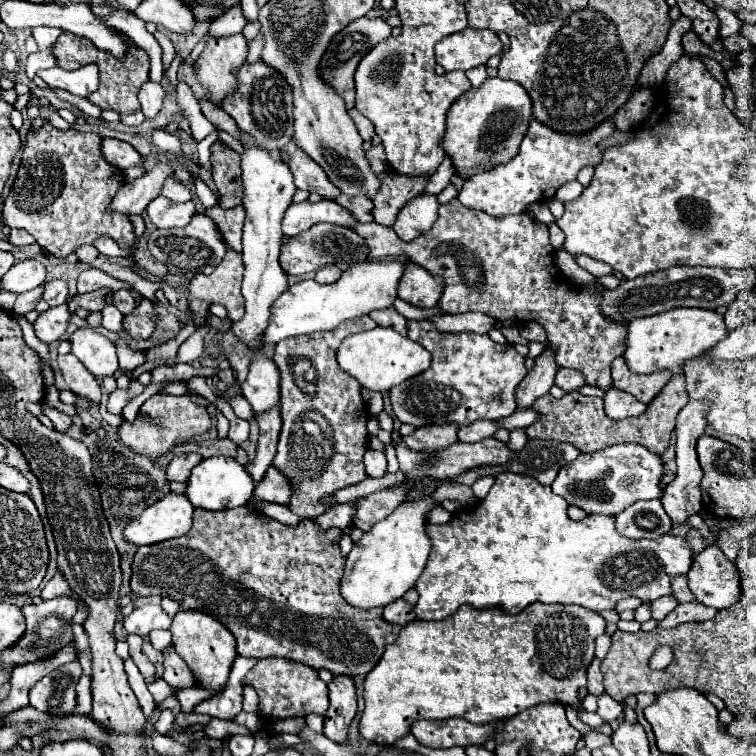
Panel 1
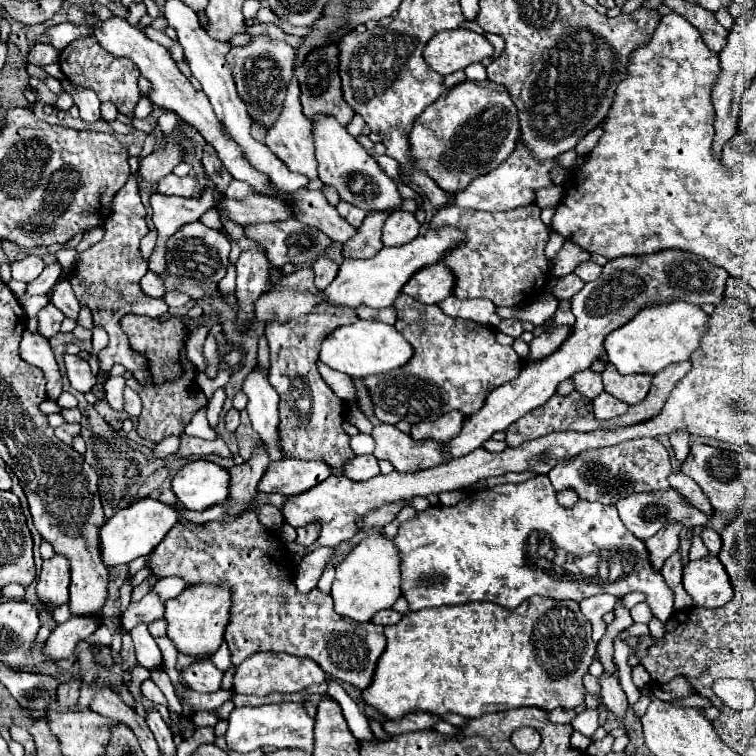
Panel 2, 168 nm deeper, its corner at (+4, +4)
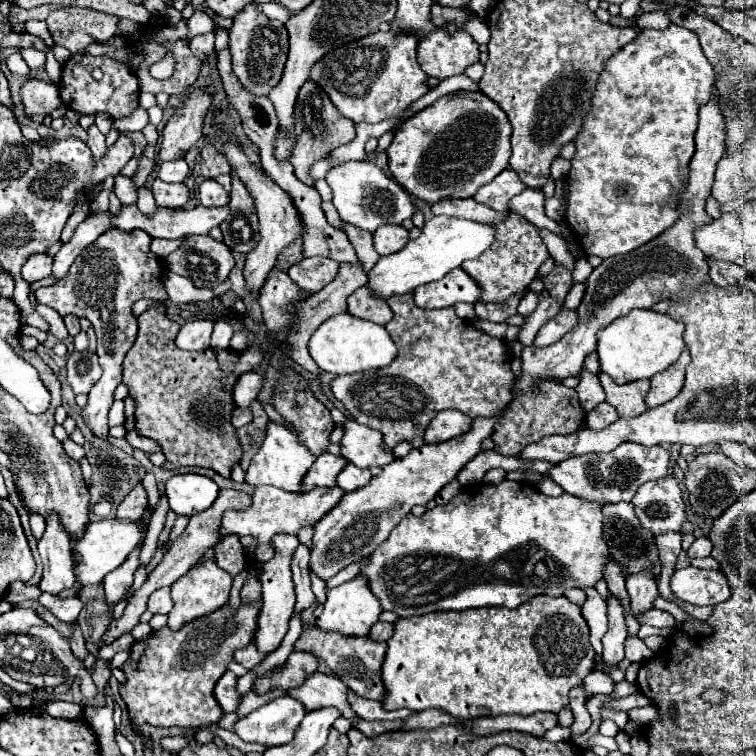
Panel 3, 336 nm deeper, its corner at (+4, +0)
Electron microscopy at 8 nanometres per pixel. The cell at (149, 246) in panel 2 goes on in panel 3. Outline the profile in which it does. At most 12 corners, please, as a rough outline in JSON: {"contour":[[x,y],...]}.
{"contour":[[139,186],[137,208],[153,214],[157,206],[147,186]]}

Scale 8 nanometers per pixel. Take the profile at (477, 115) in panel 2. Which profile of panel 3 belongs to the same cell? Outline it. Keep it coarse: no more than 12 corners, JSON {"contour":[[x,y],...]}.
{"contour":[[483,92],[397,128],[389,172],[429,204],[509,166],[511,124]]}

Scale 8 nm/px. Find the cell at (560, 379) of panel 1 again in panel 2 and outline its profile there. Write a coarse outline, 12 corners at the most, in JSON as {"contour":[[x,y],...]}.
{"contour":[[593,370],[577,372],[575,390],[587,398],[603,392],[601,374]]}

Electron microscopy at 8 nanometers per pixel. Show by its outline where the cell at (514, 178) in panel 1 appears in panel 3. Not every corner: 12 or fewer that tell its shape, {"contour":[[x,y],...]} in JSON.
{"contour":[[507,168],[481,186],[475,200],[497,212],[525,190],[517,172]]}

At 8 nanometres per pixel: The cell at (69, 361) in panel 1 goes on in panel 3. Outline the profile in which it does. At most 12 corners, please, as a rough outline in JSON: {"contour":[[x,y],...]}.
{"contour":[[95,352],[67,356],[67,380],[75,394],[89,394],[101,378]]}

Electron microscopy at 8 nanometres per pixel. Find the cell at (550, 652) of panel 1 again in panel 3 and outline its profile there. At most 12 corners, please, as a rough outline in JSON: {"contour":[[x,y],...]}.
{"contour":[[565,596],[399,618],[385,710],[559,714],[595,668]]}

